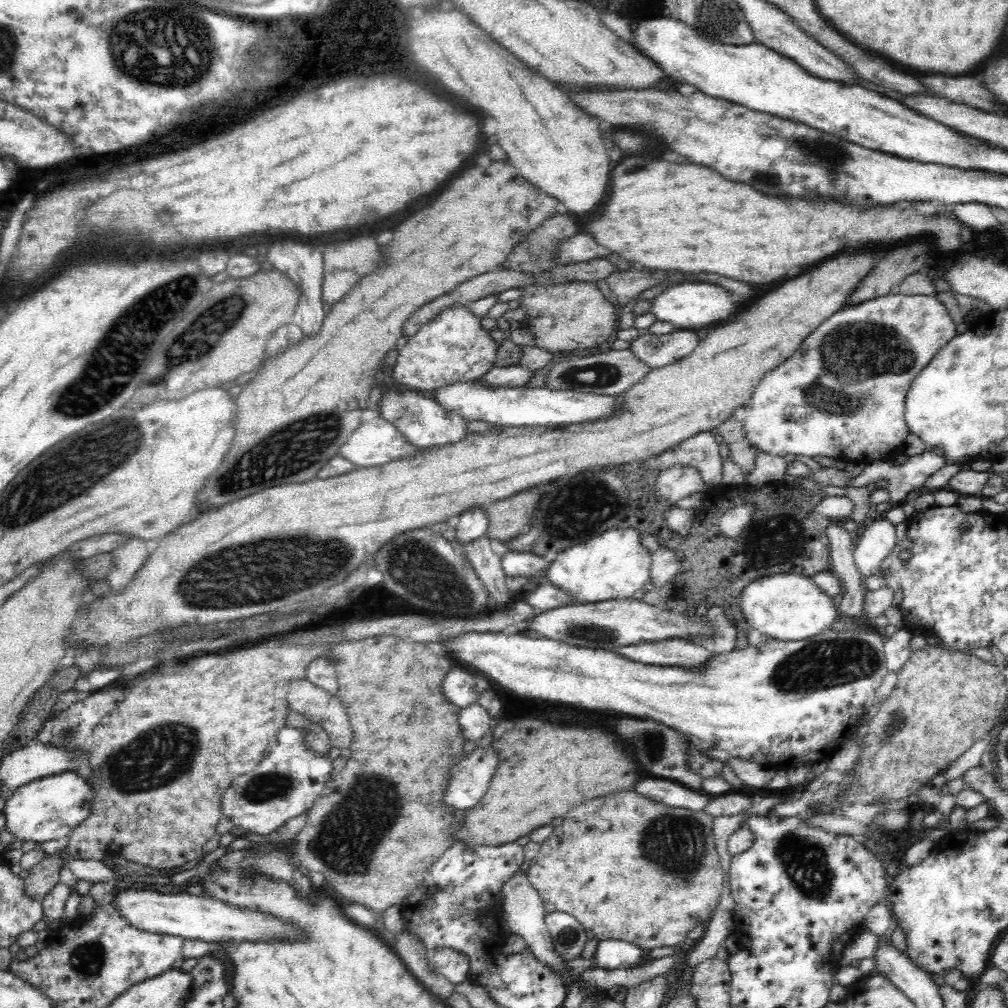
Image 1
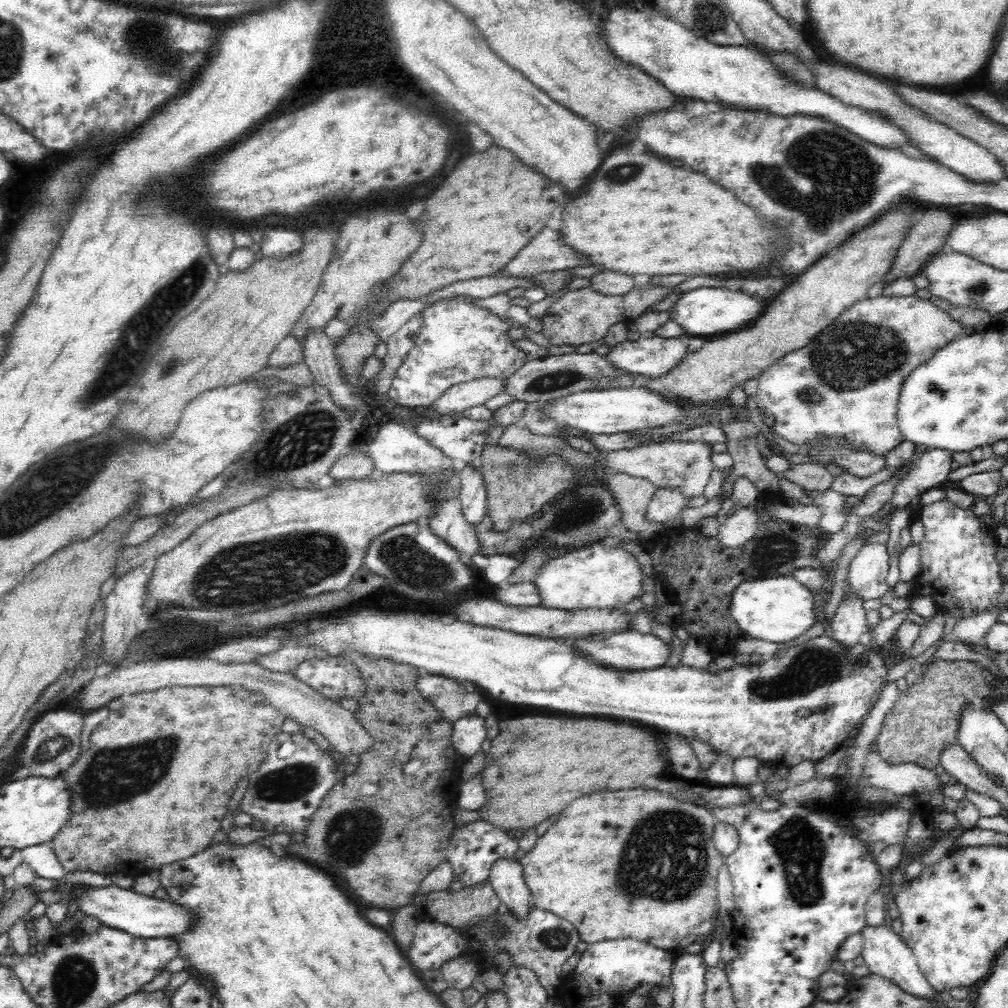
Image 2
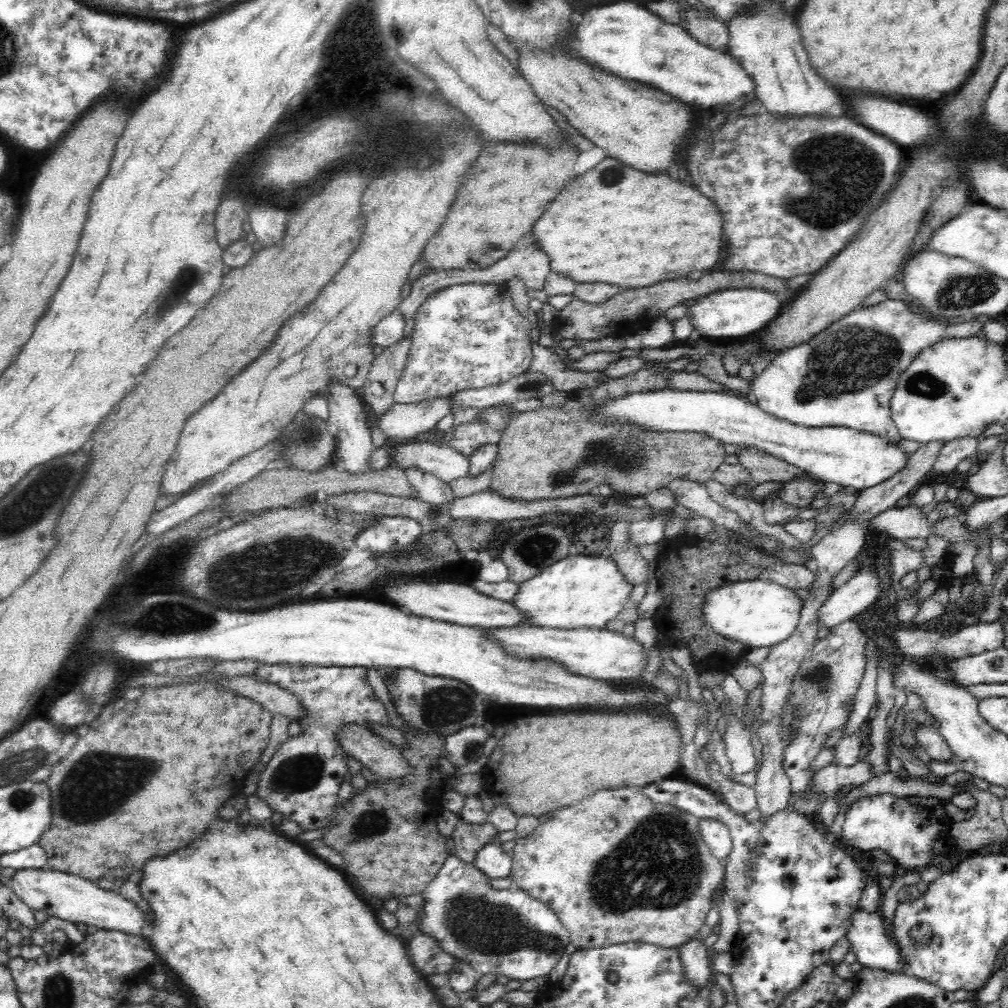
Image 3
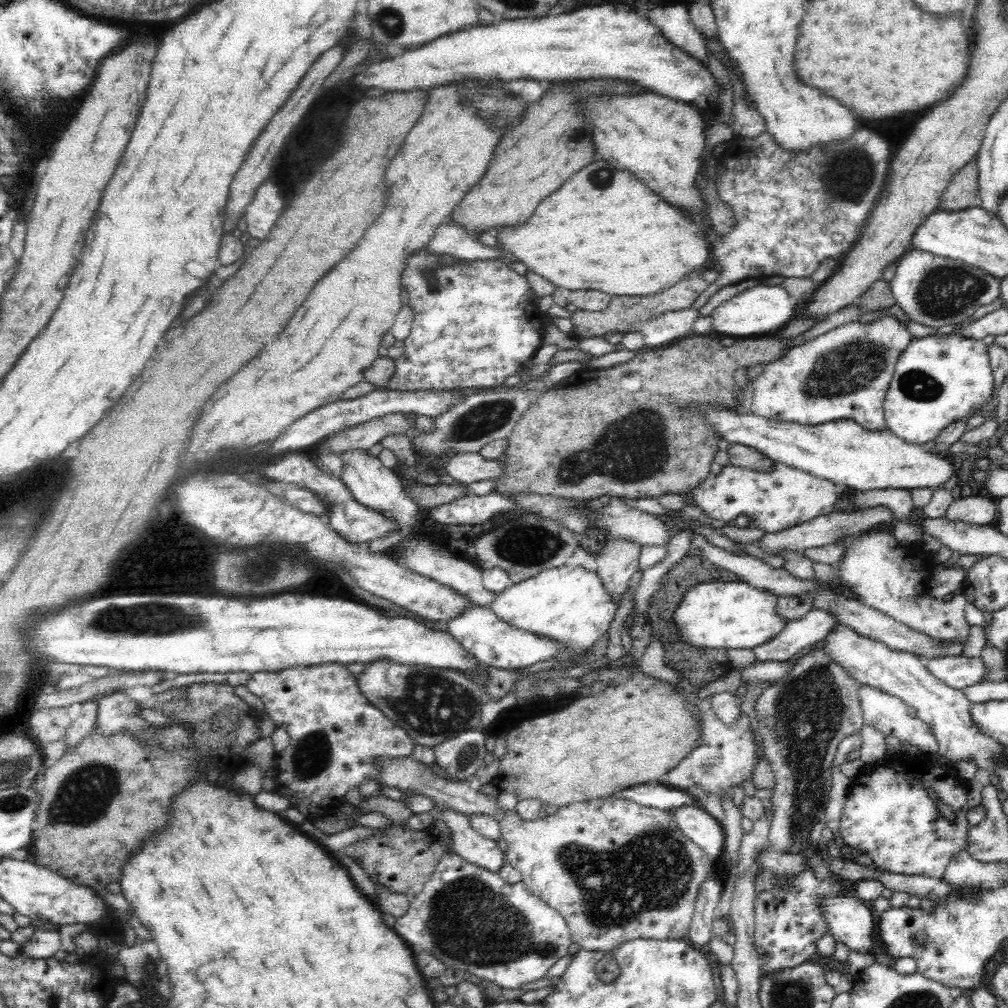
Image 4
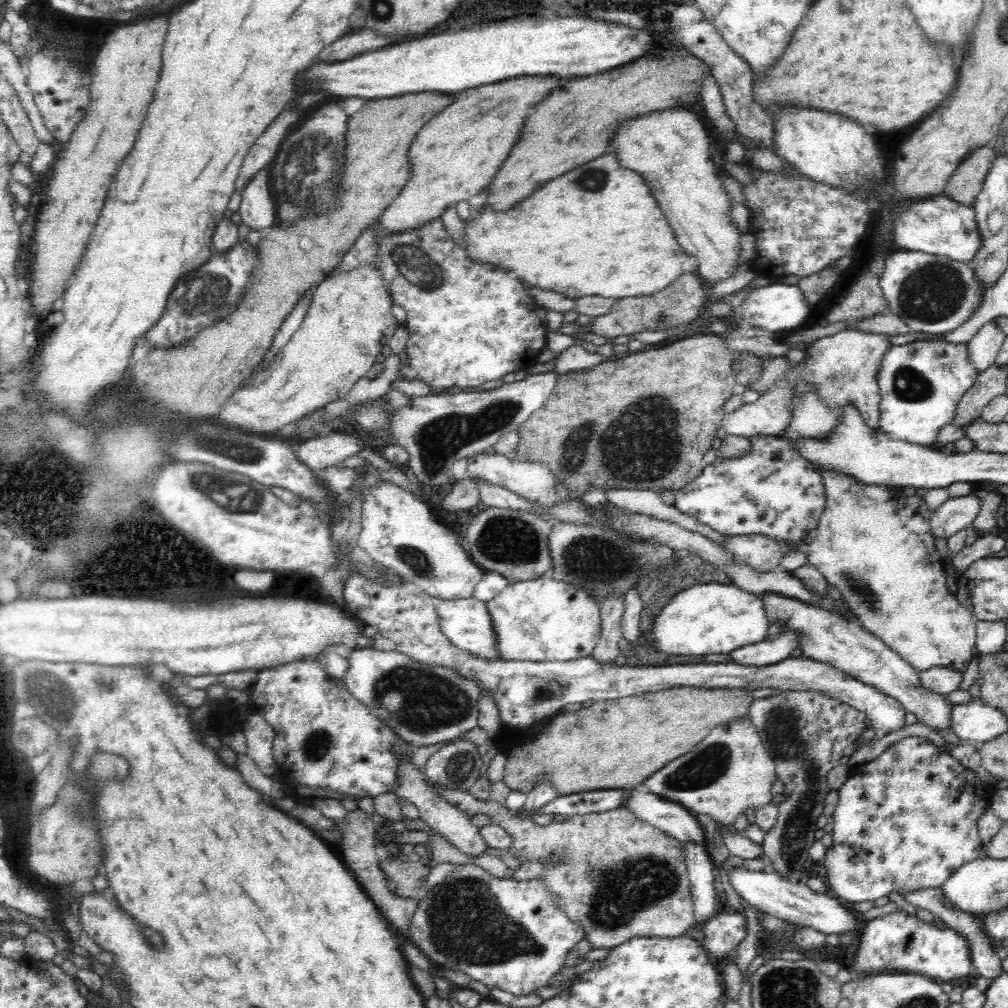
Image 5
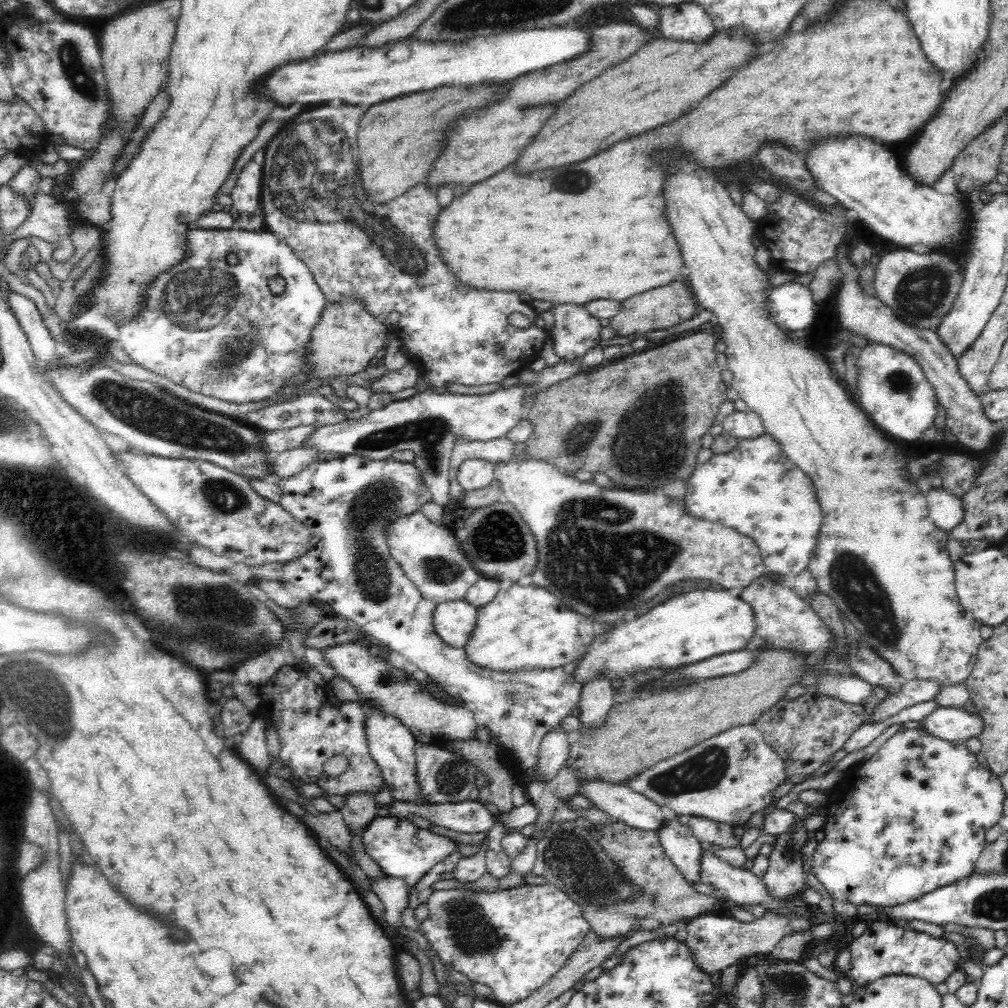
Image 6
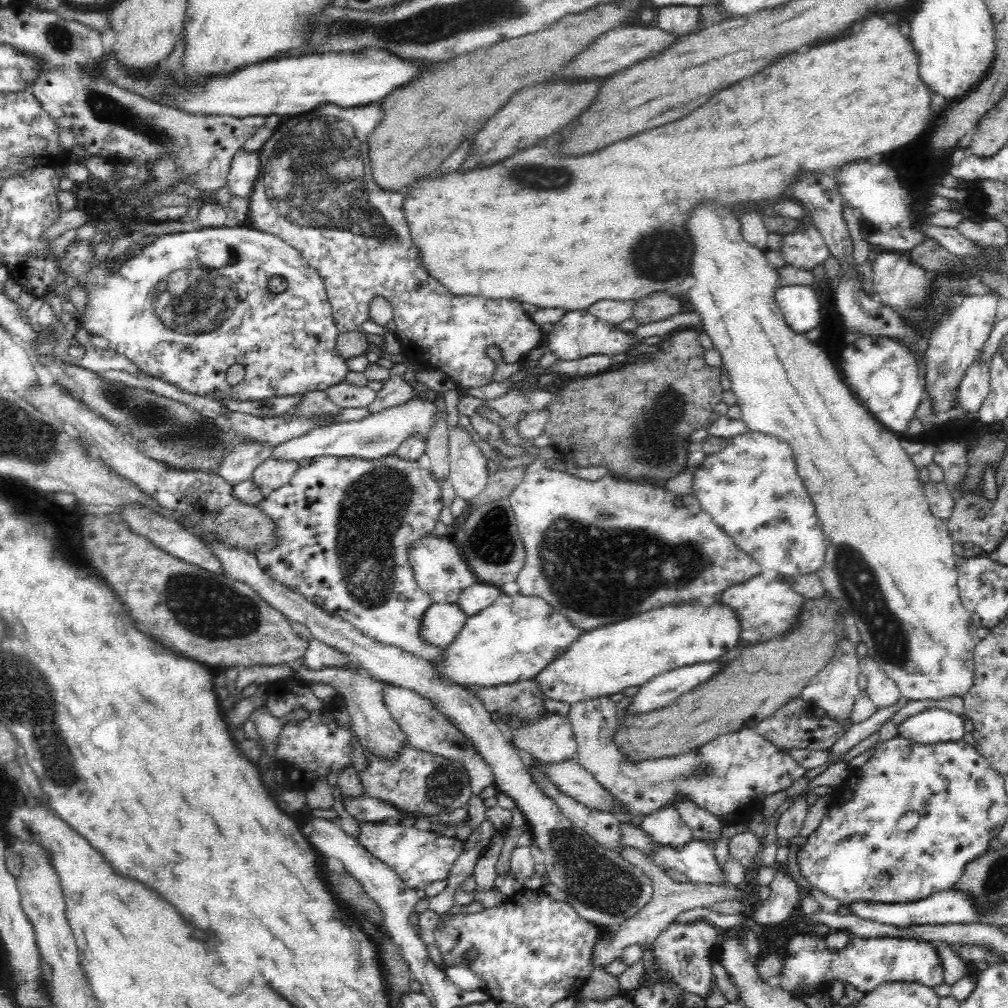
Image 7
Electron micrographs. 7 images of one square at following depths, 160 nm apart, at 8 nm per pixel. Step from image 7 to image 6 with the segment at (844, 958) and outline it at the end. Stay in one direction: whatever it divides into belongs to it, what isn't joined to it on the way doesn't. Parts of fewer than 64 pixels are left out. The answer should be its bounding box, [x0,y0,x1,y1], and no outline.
[849,918,958,988]

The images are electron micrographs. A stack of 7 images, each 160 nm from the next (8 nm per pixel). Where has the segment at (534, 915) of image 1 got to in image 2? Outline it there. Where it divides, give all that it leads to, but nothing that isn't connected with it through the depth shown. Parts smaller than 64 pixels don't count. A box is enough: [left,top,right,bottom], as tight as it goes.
[488,858,533,918]

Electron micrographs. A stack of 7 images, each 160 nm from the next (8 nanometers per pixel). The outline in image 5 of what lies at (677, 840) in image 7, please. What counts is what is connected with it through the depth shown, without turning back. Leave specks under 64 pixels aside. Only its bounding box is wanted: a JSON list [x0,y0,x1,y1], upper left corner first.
[682,842,716,928]

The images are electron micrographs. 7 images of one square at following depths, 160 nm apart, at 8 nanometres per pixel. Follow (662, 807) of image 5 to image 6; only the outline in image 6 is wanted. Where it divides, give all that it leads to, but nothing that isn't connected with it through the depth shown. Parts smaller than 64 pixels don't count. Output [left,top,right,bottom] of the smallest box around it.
[576,778,665,831]

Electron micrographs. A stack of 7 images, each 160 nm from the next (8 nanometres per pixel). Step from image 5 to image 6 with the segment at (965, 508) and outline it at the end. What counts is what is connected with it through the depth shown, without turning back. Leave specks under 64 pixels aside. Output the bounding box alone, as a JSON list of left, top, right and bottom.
[925,488,963,531]

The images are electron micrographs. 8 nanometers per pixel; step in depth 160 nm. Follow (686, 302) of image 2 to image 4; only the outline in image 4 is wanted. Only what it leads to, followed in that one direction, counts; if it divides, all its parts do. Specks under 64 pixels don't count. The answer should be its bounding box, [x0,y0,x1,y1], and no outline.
[711,286,800,339]

